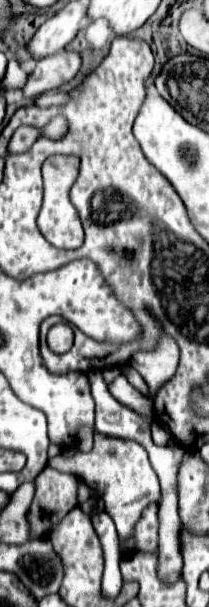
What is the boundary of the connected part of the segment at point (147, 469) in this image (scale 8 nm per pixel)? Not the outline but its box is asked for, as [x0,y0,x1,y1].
[49,435,161,541]

